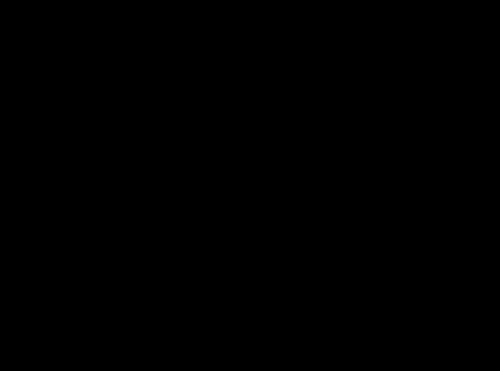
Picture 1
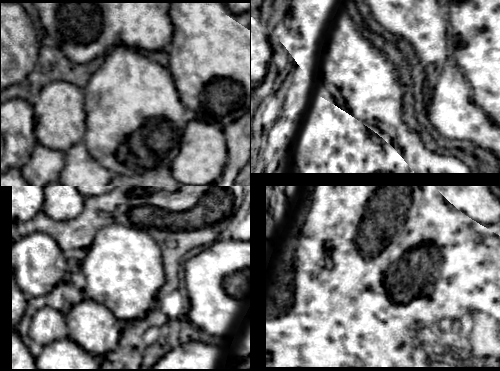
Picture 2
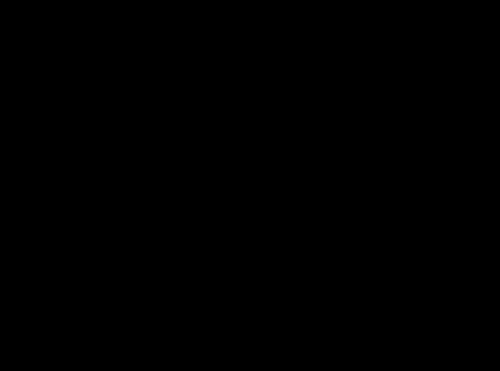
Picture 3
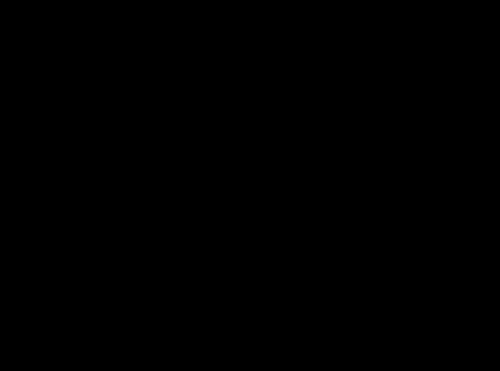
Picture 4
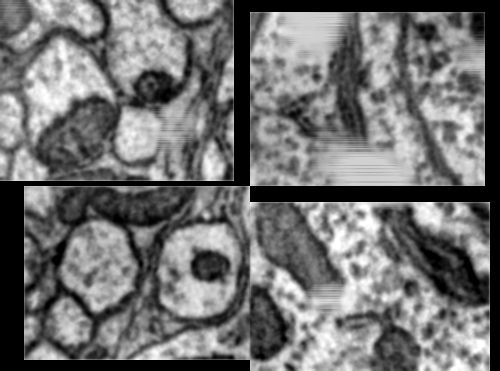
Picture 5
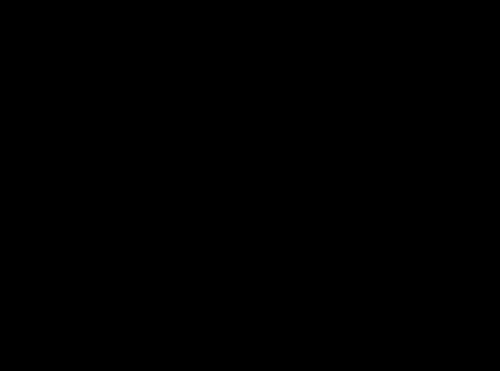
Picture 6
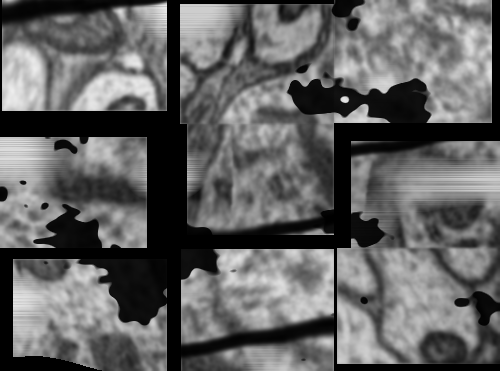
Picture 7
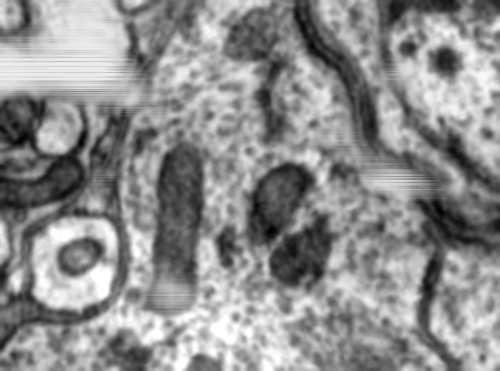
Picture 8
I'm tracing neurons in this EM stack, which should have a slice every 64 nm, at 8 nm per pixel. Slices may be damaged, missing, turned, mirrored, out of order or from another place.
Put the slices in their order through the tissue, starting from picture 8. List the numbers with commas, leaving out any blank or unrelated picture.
8, 2, 7, 5

